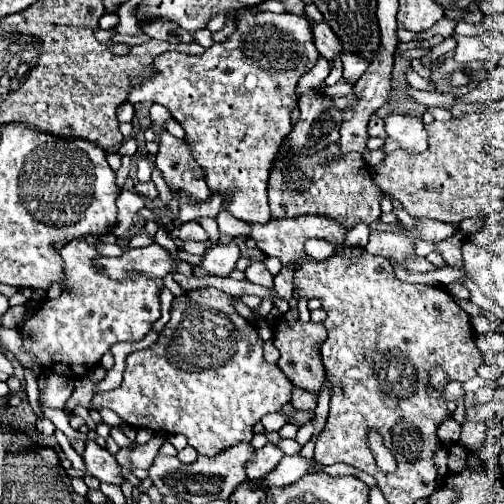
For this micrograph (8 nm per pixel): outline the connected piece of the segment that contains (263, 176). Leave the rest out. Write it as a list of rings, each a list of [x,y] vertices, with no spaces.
[[[242,13],[234,19],[236,31],[230,39],[214,43],[202,55],[164,53],[154,59],[156,77],[136,87],[128,101],[132,105],[150,101],[164,105],[172,117],[184,127],[186,141],[192,145],[196,161],[206,169],[206,183],[212,195],[220,195],[224,209],[236,219],[248,223],[266,223],[270,219],[266,181],[272,159],[282,139],[292,131],[290,113],[298,105],[298,79],[314,67],[318,61],[318,49],[314,47],[314,35],[310,35],[310,23],[306,17],[290,13]]]

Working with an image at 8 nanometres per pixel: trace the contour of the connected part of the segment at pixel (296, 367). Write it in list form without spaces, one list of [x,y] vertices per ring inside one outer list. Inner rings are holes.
[[[278,321],[276,325],[274,325],[274,345],[278,347],[278,351],[280,351],[280,359],[278,359],[278,365],[280,365],[280,369],[282,369],[282,373],[294,383],[294,385],[298,385],[298,387],[304,387],[304,389],[310,389],[310,391],[320,391],[320,387],[322,385],[326,385],[328,389],[330,389],[330,385],[328,385],[328,381],[326,381],[326,373],[324,373],[324,365],[322,365],[322,359],[320,359],[320,353],[314,349],[314,343],[316,341],[324,341],[326,339],[326,327],[324,327],[324,323],[314,323],[314,321],[308,321],[308,323],[302,323],[302,321],[296,321],[296,323],[292,323],[292,325],[286,325],[284,321]]]

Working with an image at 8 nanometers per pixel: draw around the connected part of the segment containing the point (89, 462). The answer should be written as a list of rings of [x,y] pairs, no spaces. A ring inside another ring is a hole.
[[[86,441],[86,451],[84,451],[82,459],[84,459],[86,471],[90,475],[94,475],[96,479],[100,479],[102,483],[120,485],[124,481],[120,477],[120,469],[118,469],[114,455],[110,455],[106,449],[100,449],[96,445],[96,441]]]

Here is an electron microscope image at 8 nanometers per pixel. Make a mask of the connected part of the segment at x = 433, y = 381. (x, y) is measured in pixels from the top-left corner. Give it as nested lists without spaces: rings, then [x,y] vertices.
[[[434,365],[432,369],[430,369],[430,373],[428,373],[428,377],[430,377],[430,385],[434,387],[434,389],[444,389],[446,387],[446,383],[448,383],[448,377],[446,377],[446,373],[442,371],[442,367],[438,367],[438,365]]]

